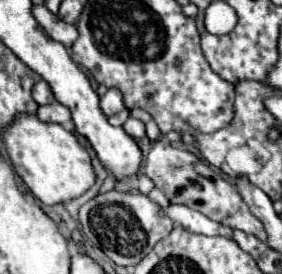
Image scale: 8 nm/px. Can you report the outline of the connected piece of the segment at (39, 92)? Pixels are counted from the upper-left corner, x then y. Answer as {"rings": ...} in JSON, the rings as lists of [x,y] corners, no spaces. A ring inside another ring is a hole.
{"rings":[[[39,81],[35,87],[33,87],[33,99],[37,101],[37,105],[47,105],[47,103],[53,103],[53,93],[51,93],[51,87],[45,83],[45,81]]]}

